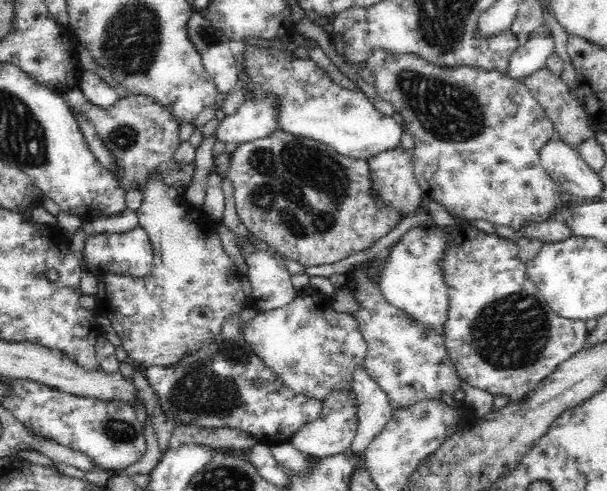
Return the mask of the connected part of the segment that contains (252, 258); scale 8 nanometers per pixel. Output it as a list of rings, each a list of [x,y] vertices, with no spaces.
[[[249,233],[247,238],[235,234],[235,238],[237,238],[236,245],[238,245],[247,263],[247,273],[244,277],[248,278],[251,283],[251,302],[260,306],[261,312],[268,311],[271,308],[281,308],[290,303],[295,298],[297,291],[292,286],[291,274],[286,269],[282,255],[253,234]]]

